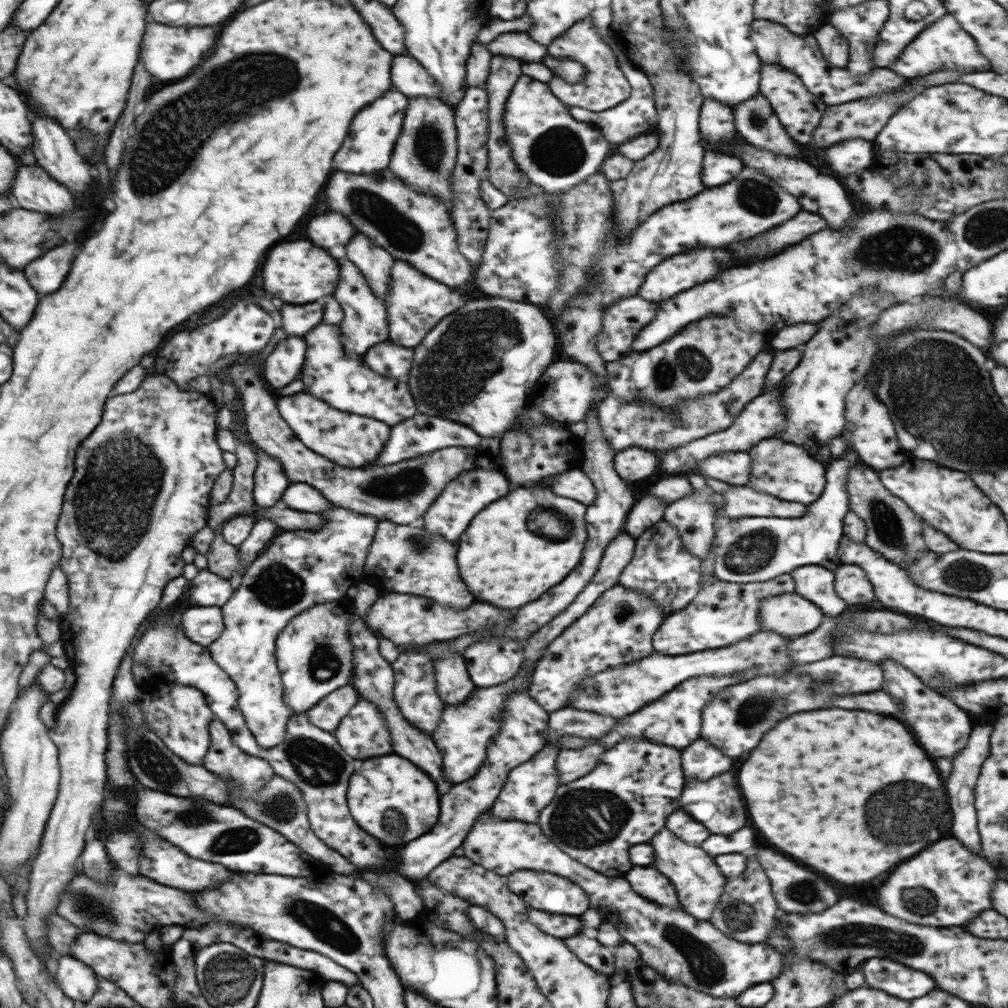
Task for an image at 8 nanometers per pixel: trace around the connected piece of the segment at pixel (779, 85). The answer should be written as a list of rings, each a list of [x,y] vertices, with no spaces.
[[[764,64],[760,68],[759,92],[770,101],[770,106],[784,126],[784,130],[794,138],[797,143],[812,141],[812,132],[818,128],[820,118],[824,114],[824,107],[818,97],[815,97],[805,86],[802,80],[782,66],[776,64]]]

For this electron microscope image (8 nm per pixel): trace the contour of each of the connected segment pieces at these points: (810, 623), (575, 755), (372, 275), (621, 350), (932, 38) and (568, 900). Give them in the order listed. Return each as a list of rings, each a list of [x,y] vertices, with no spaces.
[[[794,592],[760,599],[758,620],[760,631],[770,630],[794,639],[816,630],[826,616],[820,607]]]
[[[590,739],[590,742],[579,750],[562,749],[556,758],[556,767],[559,771],[561,785],[569,784],[583,778],[590,771],[596,769],[600,756],[607,748],[601,746],[597,740]]]
[[[356,234],[348,242],[346,256],[366,277],[374,295],[385,300],[392,281],[390,273],[394,258],[384,248],[376,246],[366,234]]]
[[[636,295],[607,307],[602,314],[602,332],[596,344],[603,360],[617,362],[626,358],[632,342],[640,330],[654,320],[660,306],[660,302],[650,302]]]
[[[950,13],[939,18],[920,33],[910,46],[904,47],[900,57],[890,65],[890,70],[904,78],[925,77],[938,70],[962,70],[966,73],[990,71],[990,62],[980,54],[974,38],[966,33]]]
[[[520,869],[506,875],[506,880],[508,887],[514,891],[514,894],[520,895],[526,901],[526,904],[536,908],[536,910],[580,917],[590,908],[590,901],[584,889],[578,886],[578,884],[566,880],[566,878],[560,878],[558,874],[541,870]]]

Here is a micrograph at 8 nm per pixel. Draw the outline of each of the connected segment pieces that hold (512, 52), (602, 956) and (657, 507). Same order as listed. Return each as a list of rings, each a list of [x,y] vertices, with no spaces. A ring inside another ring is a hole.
[[[527,32],[502,33],[486,46],[493,56],[514,56],[521,63],[542,63],[548,55],[546,46],[532,40]]]
[[[583,933],[562,938],[568,945],[568,949],[584,962],[584,964],[594,968],[600,974],[611,976],[614,974],[614,960],[616,960],[616,947],[600,944],[598,940],[588,938]]]
[[[645,491],[643,497],[635,501],[628,513],[624,531],[636,539],[663,518],[665,508],[662,498],[654,498],[652,494],[646,494]]]

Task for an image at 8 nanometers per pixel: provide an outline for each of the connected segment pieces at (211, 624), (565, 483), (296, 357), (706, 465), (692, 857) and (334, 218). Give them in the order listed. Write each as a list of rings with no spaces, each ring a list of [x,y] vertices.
[[[195,606],[182,614],[182,628],[192,642],[207,647],[224,630],[222,609],[219,606]]]
[[[581,469],[568,470],[566,474],[548,478],[548,480],[544,480],[544,484],[552,487],[554,493],[581,502],[587,508],[598,498],[594,482]]]
[[[292,336],[282,339],[262,364],[262,377],[267,385],[282,388],[292,382],[305,363],[306,341]]]
[[[722,452],[696,464],[693,472],[716,478],[729,485],[746,485],[752,472],[752,461],[746,452]]]
[[[666,827],[652,838],[650,844],[655,851],[654,862],[651,866],[656,867],[674,885],[683,909],[694,918],[702,921],[710,920],[724,892],[727,880],[727,877],[720,872],[715,859],[708,856],[702,848],[681,842],[672,832],[668,832]]]
[[[324,212],[308,222],[306,232],[308,238],[318,246],[332,248],[336,244],[346,244],[354,234],[354,226],[340,212]]]

